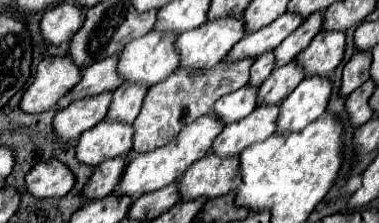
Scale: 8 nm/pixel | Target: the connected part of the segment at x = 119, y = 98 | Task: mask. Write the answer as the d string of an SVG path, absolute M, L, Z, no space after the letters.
M120 85L112 95L112 105L106 113L106 121L120 121L124 125L130 125L142 107L146 85Z

